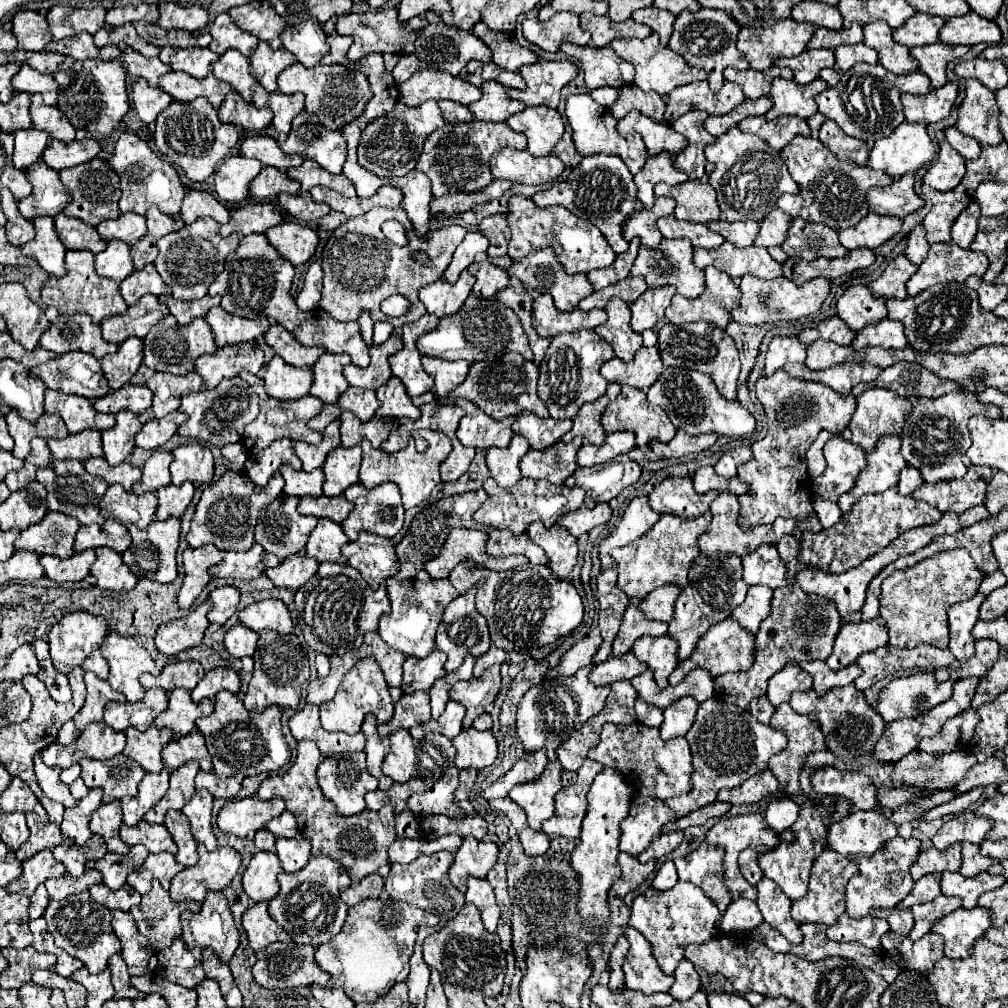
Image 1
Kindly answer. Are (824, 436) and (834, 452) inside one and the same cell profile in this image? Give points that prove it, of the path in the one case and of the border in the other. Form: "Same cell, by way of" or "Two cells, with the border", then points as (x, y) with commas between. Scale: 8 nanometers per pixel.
Two cells, with the border (812, 480), (822, 475), (826, 469), (823, 447), (835, 435)

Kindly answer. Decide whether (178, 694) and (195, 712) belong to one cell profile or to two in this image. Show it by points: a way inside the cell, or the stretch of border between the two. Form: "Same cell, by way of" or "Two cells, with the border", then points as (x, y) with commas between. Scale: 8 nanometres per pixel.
Same cell, by way of (185, 704)

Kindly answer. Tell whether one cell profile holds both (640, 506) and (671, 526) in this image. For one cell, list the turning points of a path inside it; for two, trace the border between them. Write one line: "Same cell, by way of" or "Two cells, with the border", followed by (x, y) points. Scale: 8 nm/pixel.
Two cells, with the border (616, 568), (616, 561), (611, 557), (611, 551), (614, 548), (639, 540), (639, 537), (642, 537), (659, 521), (661, 514)

